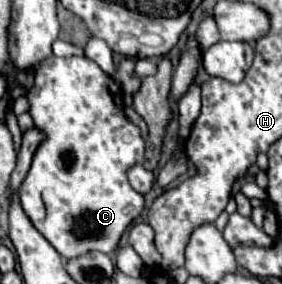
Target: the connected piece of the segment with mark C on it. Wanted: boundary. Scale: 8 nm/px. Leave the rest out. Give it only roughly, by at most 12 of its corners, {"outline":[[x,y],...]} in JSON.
{"outline":[[85,56],[27,96],[45,132],[19,190],[67,260],[143,210],[141,130]]}

